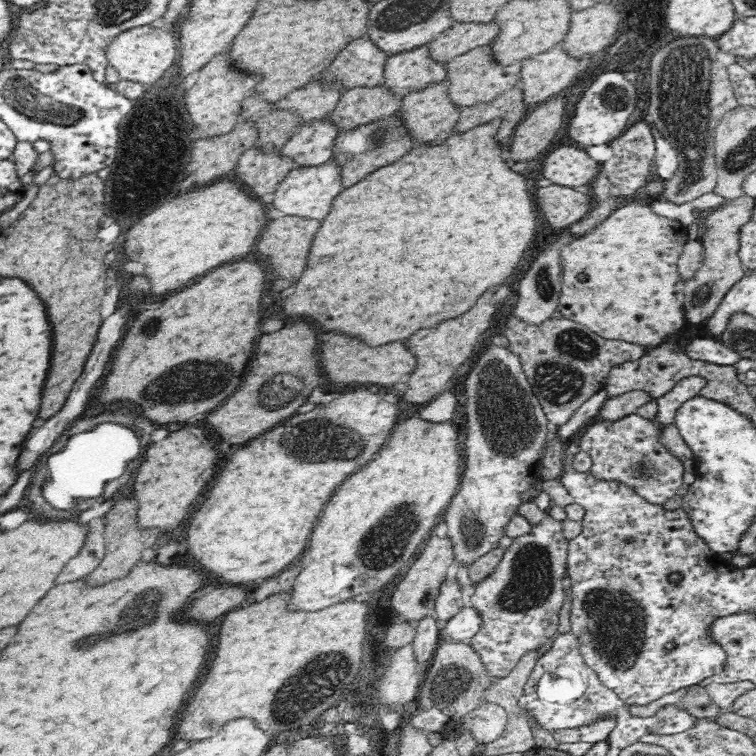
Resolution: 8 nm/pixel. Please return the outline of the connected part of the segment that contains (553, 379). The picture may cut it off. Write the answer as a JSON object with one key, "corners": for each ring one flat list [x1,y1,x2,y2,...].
{"corners":[[516,317,508,318,504,336,509,340,508,349,521,360,524,372,530,381,550,422,566,424,576,411,604,387,610,372,620,364,640,360,645,351,624,341,607,339,587,326,562,317,550,318,540,327,530,326]]}

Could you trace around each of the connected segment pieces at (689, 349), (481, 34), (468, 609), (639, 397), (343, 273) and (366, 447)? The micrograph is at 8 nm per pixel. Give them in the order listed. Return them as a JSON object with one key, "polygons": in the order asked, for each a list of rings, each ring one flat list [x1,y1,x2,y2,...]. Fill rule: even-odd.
{"polygons":[[[707,335,690,340,683,349,688,358,710,364,735,365,741,359,741,356,724,342]],[[454,21,436,40,430,42,433,55,441,61,451,61,454,57,470,49,494,42,500,36,498,21]],[[467,604,446,626,441,630,443,641,470,640,482,628,482,613,474,606]],[[634,389,624,394,610,397,604,402,600,414,604,419,616,420,621,416,634,414,636,409,642,408,642,406,654,402,654,400,657,400,657,398,650,391]],[[504,115,466,130,466,132,452,133,446,140,438,143,432,143,432,141,420,142,401,160,378,168,356,184,351,185,350,188,345,188,334,200,330,214,324,217,322,228,317,232,318,236,314,236,316,240,314,240,314,248,312,248,312,254,310,254,308,270,302,274,302,278,298,282,300,290,294,290,286,298,286,304,288,304,286,310,290,314,314,316,328,330,342,328,346,332,364,332,364,336,370,338,368,340,370,344,380,346,380,344,388,344,392,340,410,338,422,326,432,326,434,322,442,322,442,320,466,314,466,310,470,310,476,304,476,300,490,286,506,280,518,268,518,262,524,258,524,252,534,242,536,228,538,228,538,214,536,214,536,202,534,202,528,178,522,176,520,172,512,170,512,166,504,158,507,146,502,143,500,136,498,136,502,122,504,122]],[[357,389,326,404,320,403,310,412,296,414,264,436,240,446,240,450,236,450,236,454,232,454,224,464,224,470,208,492,206,502,190,522,188,538,194,556,218,576,236,584,270,578,288,568,308,546,312,530,318,526,322,510,330,502,336,486,365,467,366,462,385,447,390,430,400,421,398,414,400,406,386,400,384,394]]]}

